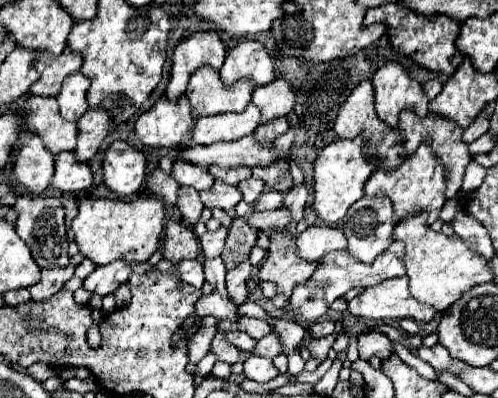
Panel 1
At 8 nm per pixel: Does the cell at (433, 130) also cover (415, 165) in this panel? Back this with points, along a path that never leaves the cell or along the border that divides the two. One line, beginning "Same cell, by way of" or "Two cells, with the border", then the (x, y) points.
Two cells, with the border (406, 158), (413, 155), (420, 144), (426, 143), (431, 147), (432, 152), (438, 156), (444, 167), (444, 176), (446, 177), (445, 199), (447, 200)

